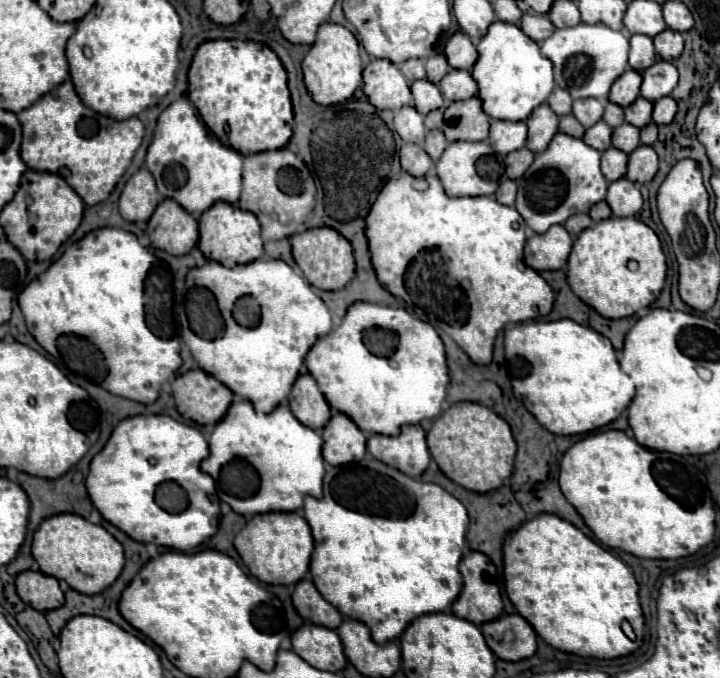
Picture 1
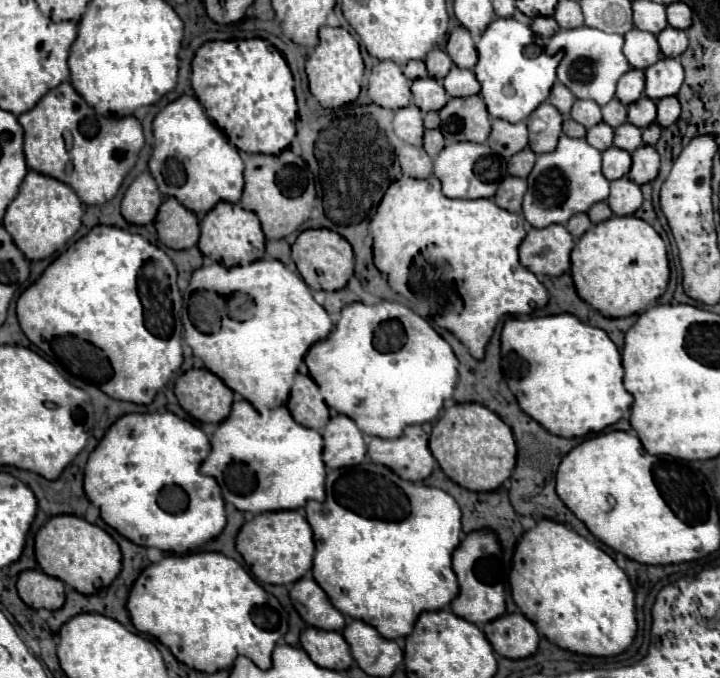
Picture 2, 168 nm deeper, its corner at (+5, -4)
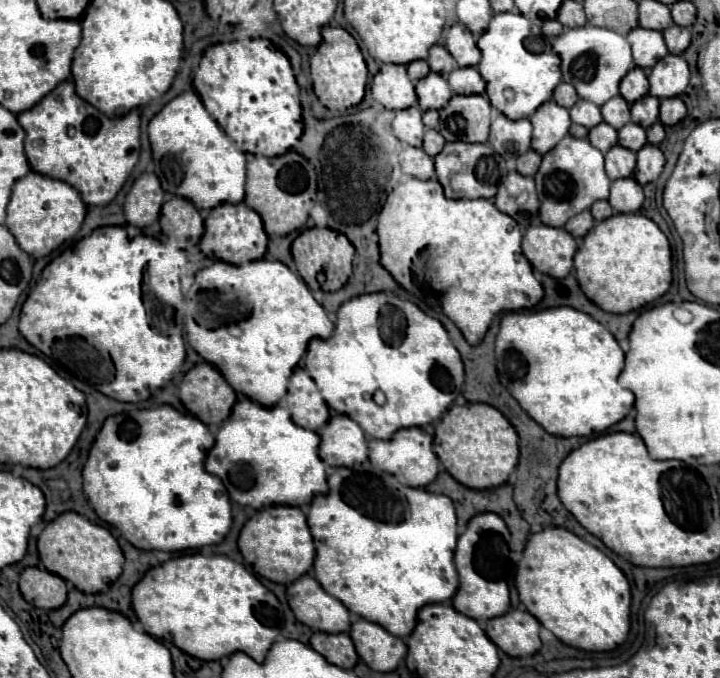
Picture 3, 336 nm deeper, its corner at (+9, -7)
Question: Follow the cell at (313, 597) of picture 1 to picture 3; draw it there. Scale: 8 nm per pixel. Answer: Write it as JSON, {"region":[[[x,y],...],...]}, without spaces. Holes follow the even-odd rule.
{"region":[[[311,574],[289,584],[287,596],[293,614],[305,626],[327,634],[349,630],[349,610],[337,598],[329,596]]]}

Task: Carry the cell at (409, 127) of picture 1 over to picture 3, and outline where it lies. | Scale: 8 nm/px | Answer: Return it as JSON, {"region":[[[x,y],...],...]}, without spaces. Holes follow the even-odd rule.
{"region":[[[413,104],[411,108],[405,108],[405,110],[397,110],[395,120],[393,120],[393,134],[409,146],[421,146],[423,134],[425,134],[421,116],[423,116],[423,112],[417,104]]]}

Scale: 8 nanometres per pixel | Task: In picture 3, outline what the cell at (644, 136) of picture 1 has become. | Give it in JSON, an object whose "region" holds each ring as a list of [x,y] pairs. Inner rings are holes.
{"region":[[[655,122],[653,126],[647,128],[647,142],[649,144],[659,144],[665,136],[665,128],[661,126],[661,122]]]}

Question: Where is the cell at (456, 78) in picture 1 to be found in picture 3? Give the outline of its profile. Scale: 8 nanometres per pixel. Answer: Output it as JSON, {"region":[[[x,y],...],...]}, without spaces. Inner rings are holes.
{"region":[[[455,68],[447,78],[455,94],[483,94],[485,82],[475,68]]]}

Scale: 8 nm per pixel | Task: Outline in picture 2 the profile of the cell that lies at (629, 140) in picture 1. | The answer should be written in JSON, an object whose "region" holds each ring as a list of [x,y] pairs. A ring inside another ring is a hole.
{"region":[[[623,123],[621,127],[615,129],[615,141],[613,141],[617,147],[633,153],[637,147],[643,145],[643,139],[641,139],[641,129],[635,127],[633,123]]]}

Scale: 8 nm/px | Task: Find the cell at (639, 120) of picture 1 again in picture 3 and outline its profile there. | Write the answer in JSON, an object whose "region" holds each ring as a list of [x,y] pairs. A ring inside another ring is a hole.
{"region":[[[643,96],[631,104],[631,122],[649,128],[659,120],[659,100],[653,96]]]}

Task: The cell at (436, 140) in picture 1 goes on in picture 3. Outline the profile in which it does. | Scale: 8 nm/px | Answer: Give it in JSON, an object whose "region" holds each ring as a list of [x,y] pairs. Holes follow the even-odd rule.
{"region":[[[427,130],[427,132],[425,132],[423,150],[425,150],[431,158],[435,158],[435,156],[443,150],[443,146],[445,146],[445,138],[443,138],[437,130]]]}

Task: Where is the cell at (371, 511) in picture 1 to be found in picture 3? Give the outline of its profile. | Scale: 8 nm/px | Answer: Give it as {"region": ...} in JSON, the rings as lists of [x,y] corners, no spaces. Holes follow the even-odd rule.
{"region":[[[367,466],[335,468],[327,478],[329,492],[313,498],[307,524],[317,548],[313,574],[327,594],[333,594],[349,612],[379,624],[393,636],[409,636],[419,608],[449,602],[457,592],[459,578],[453,566],[457,544],[457,518],[451,498],[419,488],[403,486],[395,476]]]}

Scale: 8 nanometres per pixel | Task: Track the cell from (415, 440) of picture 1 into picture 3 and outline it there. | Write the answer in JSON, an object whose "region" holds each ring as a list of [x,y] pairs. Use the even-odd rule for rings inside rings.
{"region":[[[423,428],[399,430],[391,440],[369,440],[369,460],[375,468],[393,474],[405,486],[421,488],[435,480],[439,460],[431,446],[431,436]]]}

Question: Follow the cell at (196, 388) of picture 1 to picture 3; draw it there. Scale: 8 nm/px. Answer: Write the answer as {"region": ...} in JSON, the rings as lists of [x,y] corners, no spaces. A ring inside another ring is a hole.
{"region":[[[207,362],[193,366],[181,380],[179,388],[181,402],[203,422],[211,422],[219,414],[219,424],[229,418],[231,408],[237,400],[231,386],[221,374]]]}

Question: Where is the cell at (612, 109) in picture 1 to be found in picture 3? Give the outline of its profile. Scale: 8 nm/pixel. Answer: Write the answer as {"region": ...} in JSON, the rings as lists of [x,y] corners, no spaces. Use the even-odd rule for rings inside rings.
{"region":[[[621,96],[617,98],[611,98],[609,102],[605,102],[601,106],[601,116],[603,120],[613,126],[615,130],[619,130],[621,126],[625,126],[629,120],[631,120],[631,114],[629,114],[629,102],[625,102]]]}

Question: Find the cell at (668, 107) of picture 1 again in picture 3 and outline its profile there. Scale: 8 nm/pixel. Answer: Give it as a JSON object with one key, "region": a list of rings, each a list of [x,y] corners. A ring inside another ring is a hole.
{"region":[[[665,98],[661,100],[661,112],[659,122],[665,126],[677,124],[685,116],[685,104],[679,98]]]}

